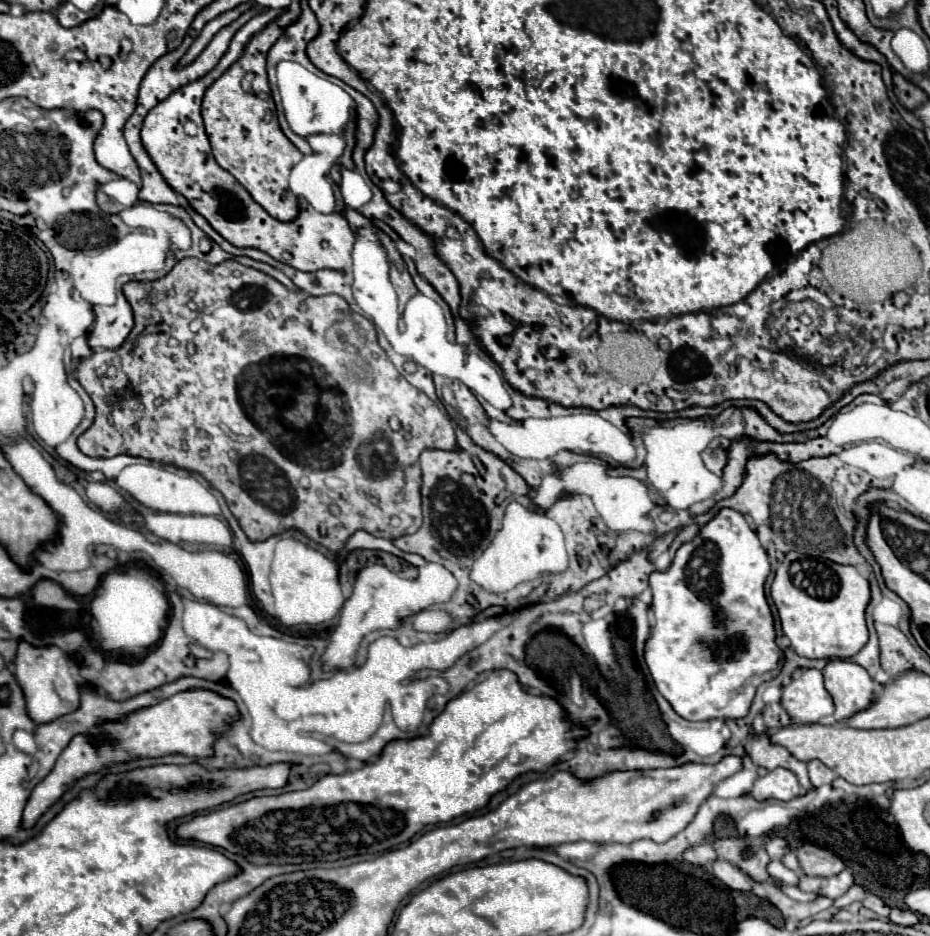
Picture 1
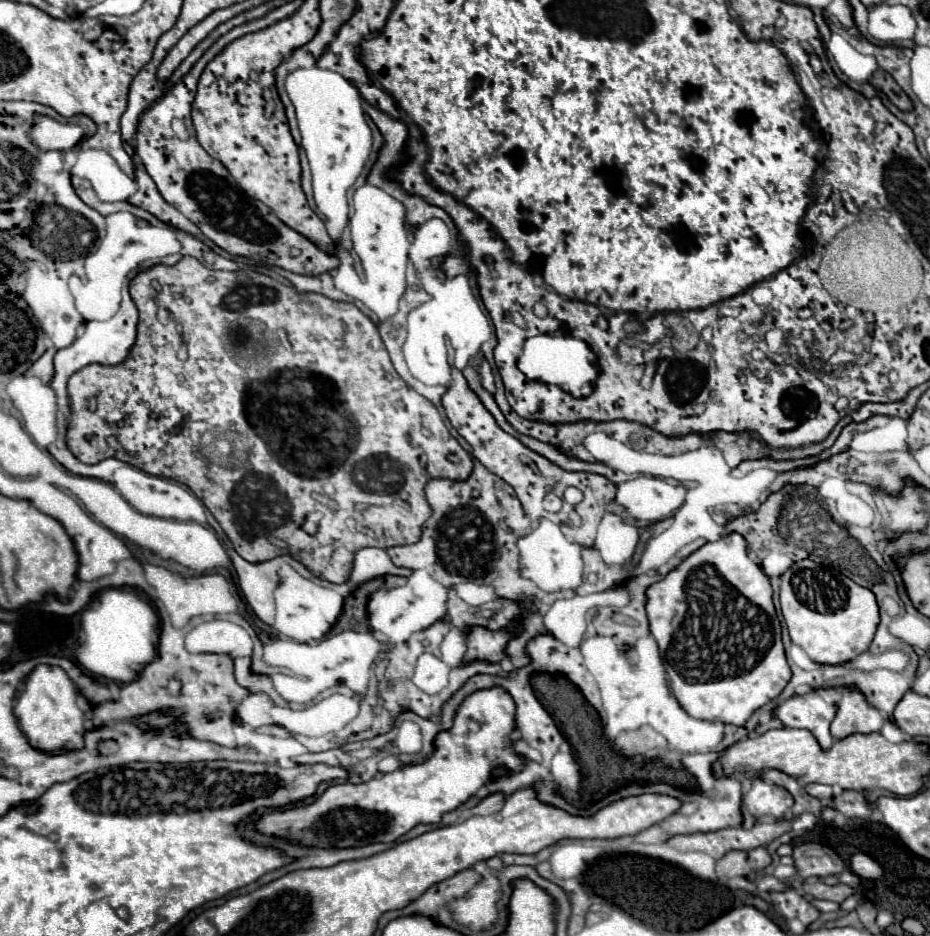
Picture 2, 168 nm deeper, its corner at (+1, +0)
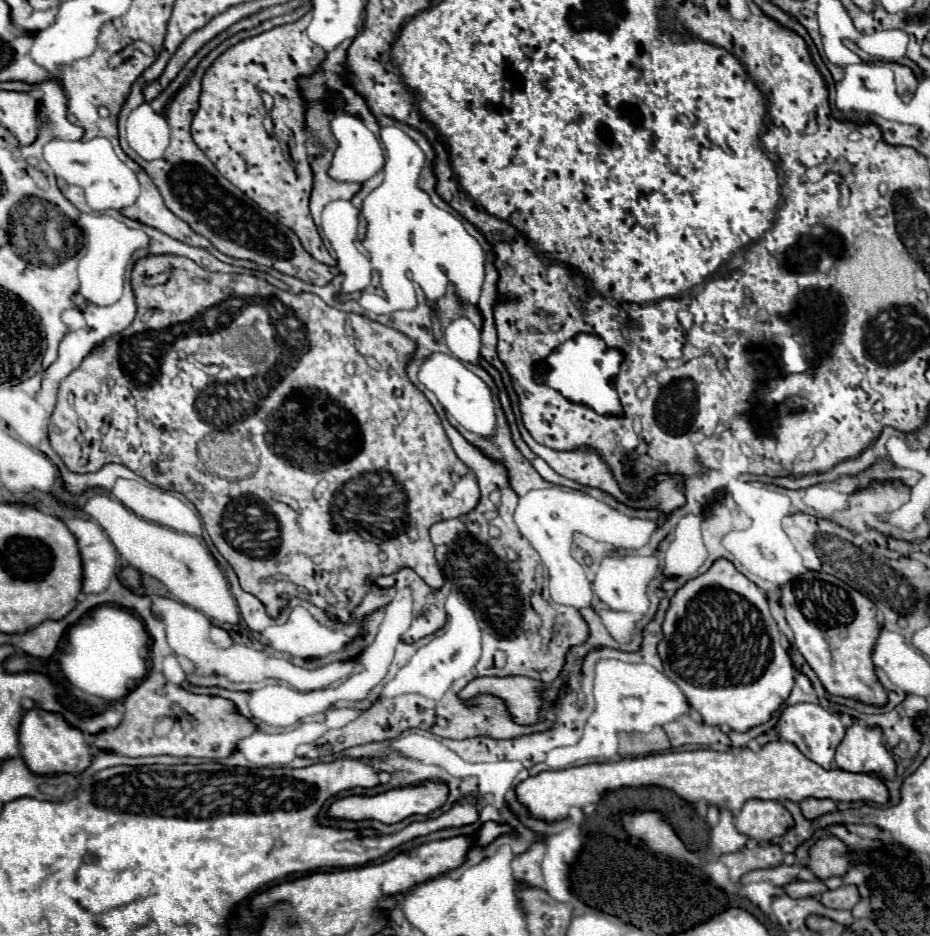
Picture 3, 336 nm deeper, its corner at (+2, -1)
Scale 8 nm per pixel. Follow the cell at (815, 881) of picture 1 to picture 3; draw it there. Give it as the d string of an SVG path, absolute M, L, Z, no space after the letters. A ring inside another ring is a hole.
M842 886L836 890L828 890L820 896L820 902L834 910L852 910L858 900L860 894L856 886Z

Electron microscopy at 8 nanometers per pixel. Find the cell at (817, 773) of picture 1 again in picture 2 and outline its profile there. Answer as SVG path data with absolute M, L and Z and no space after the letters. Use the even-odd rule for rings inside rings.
M807 783L805 791L817 799L829 799L833 797L833 787L831 785L821 785L821 783Z

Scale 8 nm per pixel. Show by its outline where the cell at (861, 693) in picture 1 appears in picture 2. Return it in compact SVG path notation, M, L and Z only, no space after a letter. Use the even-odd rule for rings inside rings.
M843 685L837 689L841 699L837 703L837 715L831 723L835 739L847 737L849 733L873 733L883 725L883 715L877 711L855 685Z

